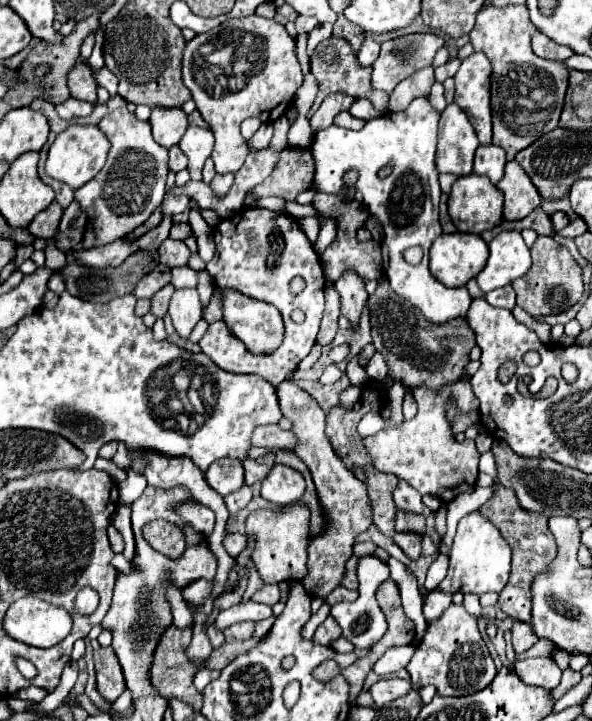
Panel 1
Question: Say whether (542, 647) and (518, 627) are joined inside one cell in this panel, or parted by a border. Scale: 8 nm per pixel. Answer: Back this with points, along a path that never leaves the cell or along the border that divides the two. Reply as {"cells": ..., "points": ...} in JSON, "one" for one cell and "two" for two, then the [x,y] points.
{"cells":"two","points":[[518,655],[521,655],[525,651],[529,650],[538,641],[539,637]]}

